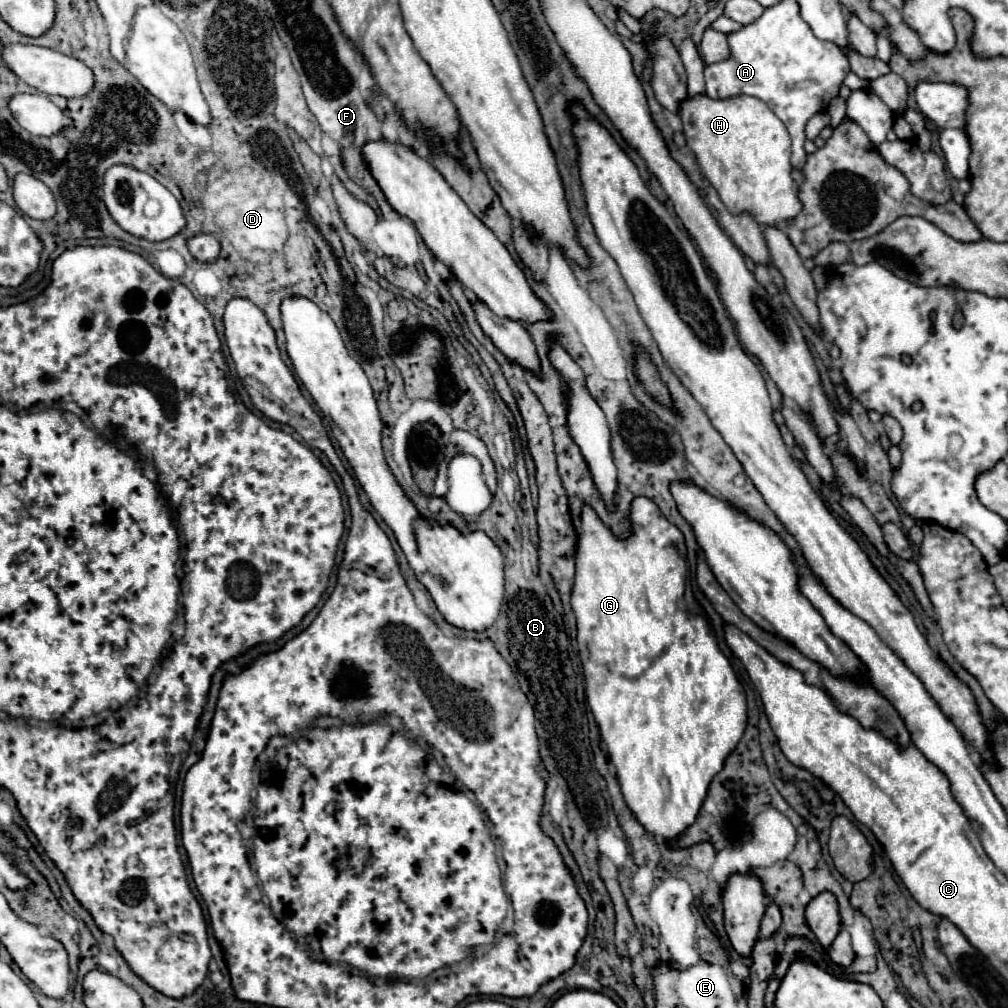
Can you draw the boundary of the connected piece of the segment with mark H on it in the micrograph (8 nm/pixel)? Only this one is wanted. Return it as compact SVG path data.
M706 93L686 97L680 103L682 131L686 145L696 155L702 175L720 195L722 203L732 213L750 211L760 225L784 225L784 217L796 217L802 211L802 205L796 197L796 183L790 177L790 137L784 123L756 97L736 95L726 99L710 99Z

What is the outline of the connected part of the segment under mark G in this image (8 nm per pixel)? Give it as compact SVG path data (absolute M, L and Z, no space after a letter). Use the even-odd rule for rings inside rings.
M646 497L634 499L630 517L632 517L634 533L626 541L618 541L608 531L608 527L596 517L596 513L590 507L582 509L580 531L578 531L578 551L576 551L576 583L572 589L572 609L576 615L576 627L578 627L576 641L578 641L579 656L585 679L586 701L588 701L588 705L594 713L594 719L598 723L600 737L606 743L608 757L610 757L612 765L616 767L616 777L618 777L626 805L630 807L630 811L634 813L638 823L642 823L642 827L646 827L648 835L662 837L664 841L678 841L686 833L686 829L696 821L698 811L706 799L706 791L708 791L710 781L714 779L716 773L722 771L726 757L736 749L736 745L746 729L746 695L744 695L744 689L742 689L740 681L736 679L728 659L718 649L718 643L714 639L714 633L712 633L706 617L692 615L684 607L682 597L684 597L684 581L686 581L686 559L684 559L686 549L684 549L682 533L676 527L672 527L666 521L666 517L660 513L660 509Z

